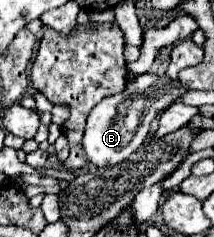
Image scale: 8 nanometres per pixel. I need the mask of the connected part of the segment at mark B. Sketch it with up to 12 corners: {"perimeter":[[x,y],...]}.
{"perimeter":[[139,74],[87,118],[97,168],[127,160],[187,88]]}

